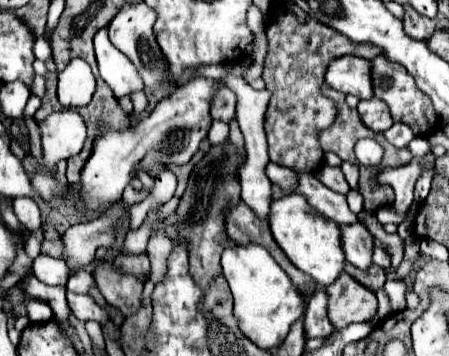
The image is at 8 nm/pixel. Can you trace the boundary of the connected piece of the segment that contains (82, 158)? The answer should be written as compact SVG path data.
M85 141L81 153L75 155L75 157L71 157L71 159L67 161L67 181L69 181L71 185L77 185L79 173L81 173L81 169L83 169L83 163L87 161L87 157L89 157L89 153L91 153L91 145L93 145L93 141Z

